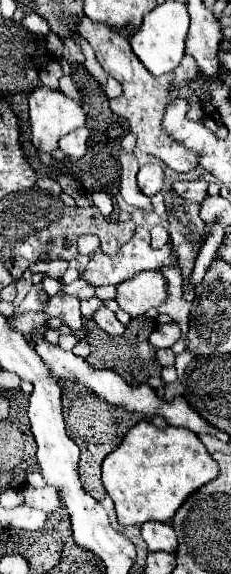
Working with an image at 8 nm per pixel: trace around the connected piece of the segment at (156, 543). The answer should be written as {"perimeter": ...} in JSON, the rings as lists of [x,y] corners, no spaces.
{"perimeter":[[[147,522],[141,526],[141,534],[151,552],[155,552],[155,550],[175,552],[177,550],[177,534],[171,524]]]}

